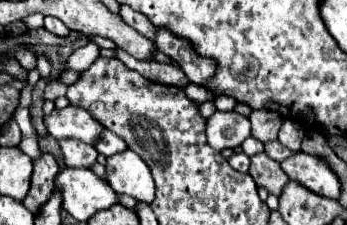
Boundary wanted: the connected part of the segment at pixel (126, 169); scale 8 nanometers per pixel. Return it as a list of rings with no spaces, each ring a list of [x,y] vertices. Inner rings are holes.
[[[126,149],[122,153],[108,157],[106,177],[108,177],[110,187],[116,193],[126,193],[144,203],[154,201],[156,185],[154,185],[150,167],[134,151]]]

